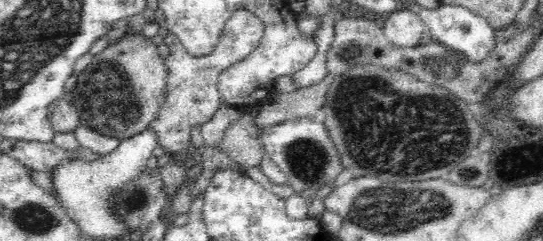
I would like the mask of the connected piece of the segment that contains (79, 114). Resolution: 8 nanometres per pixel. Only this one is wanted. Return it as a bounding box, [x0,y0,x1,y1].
[49,28,167,140]

